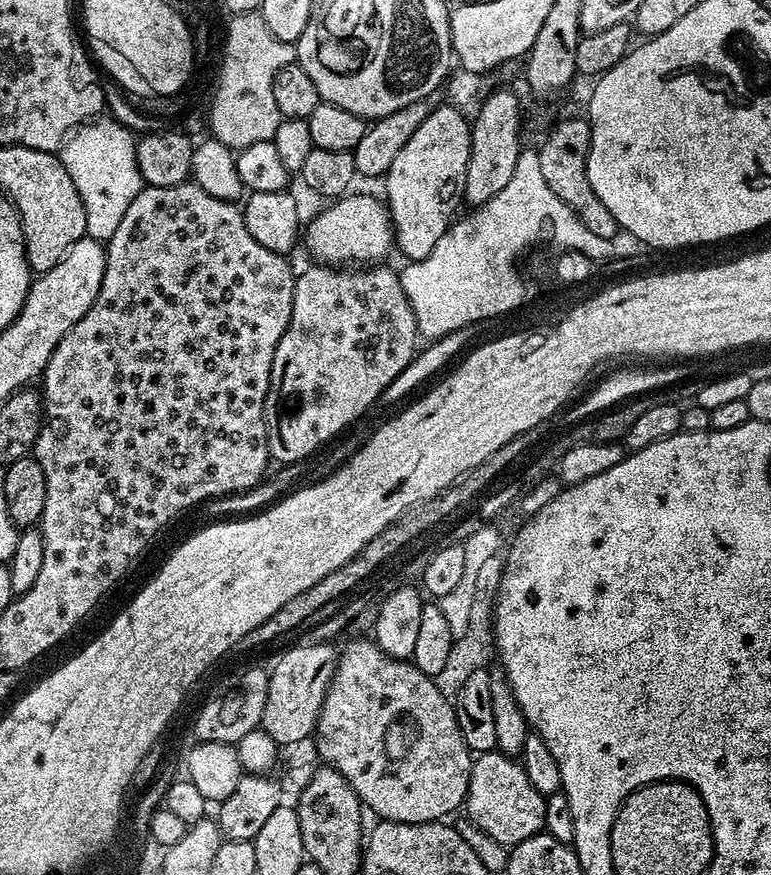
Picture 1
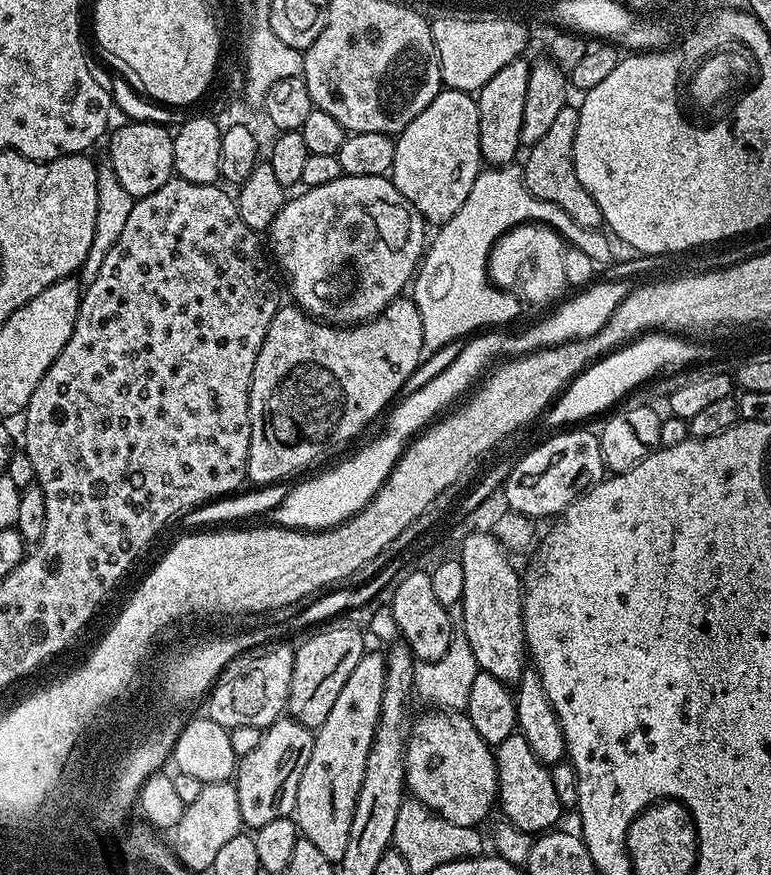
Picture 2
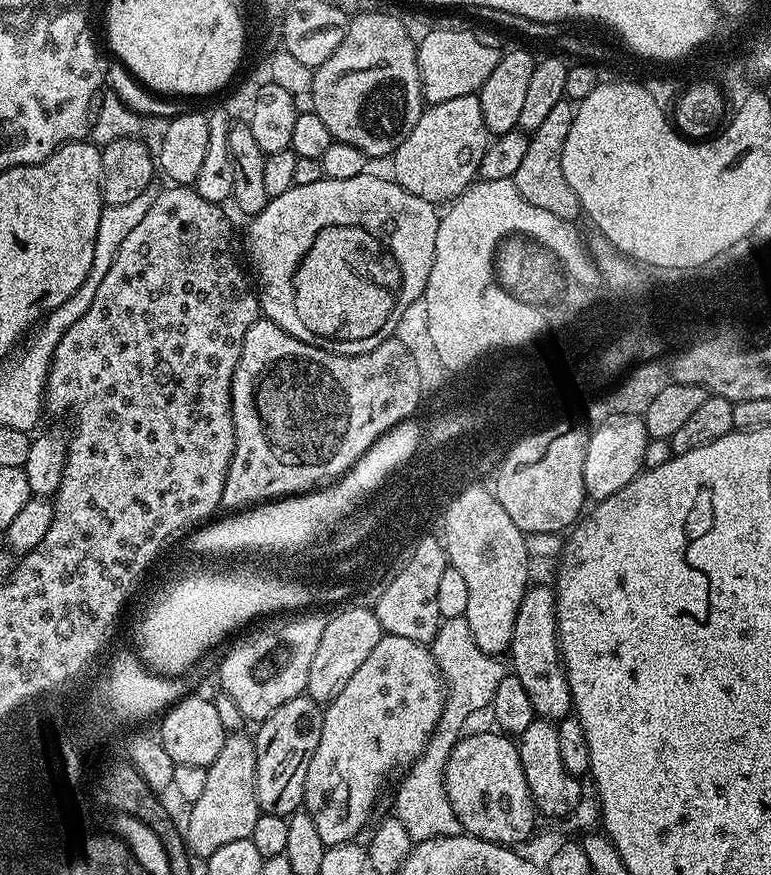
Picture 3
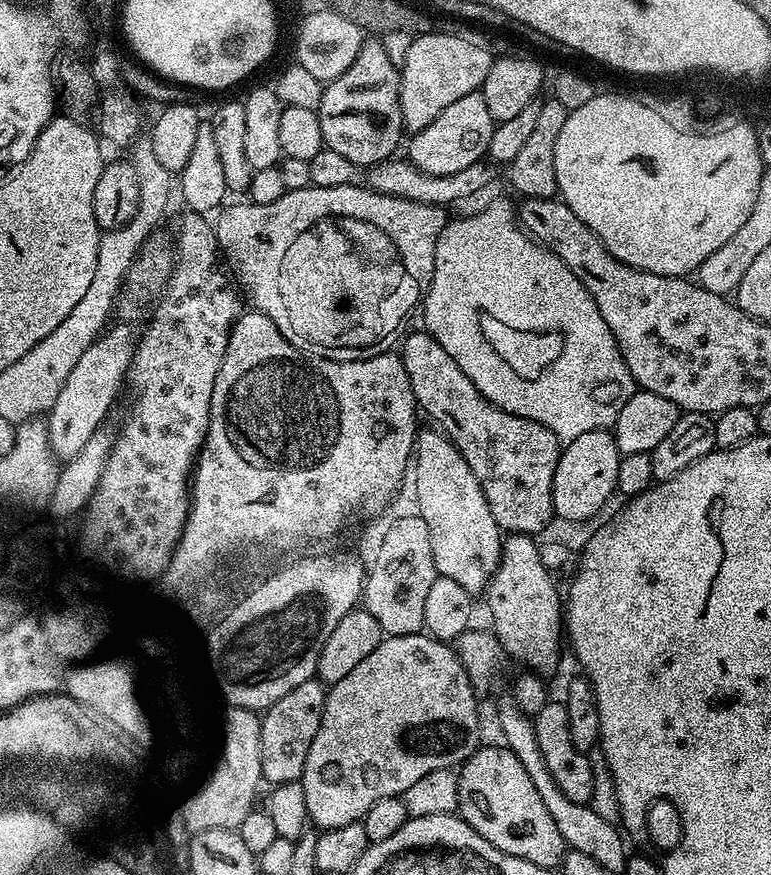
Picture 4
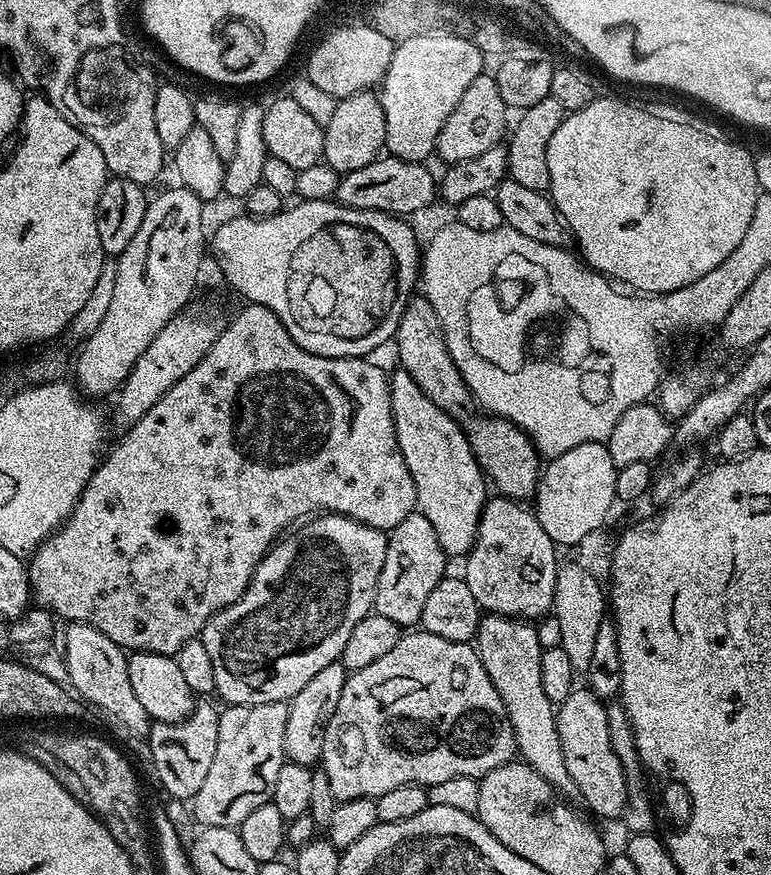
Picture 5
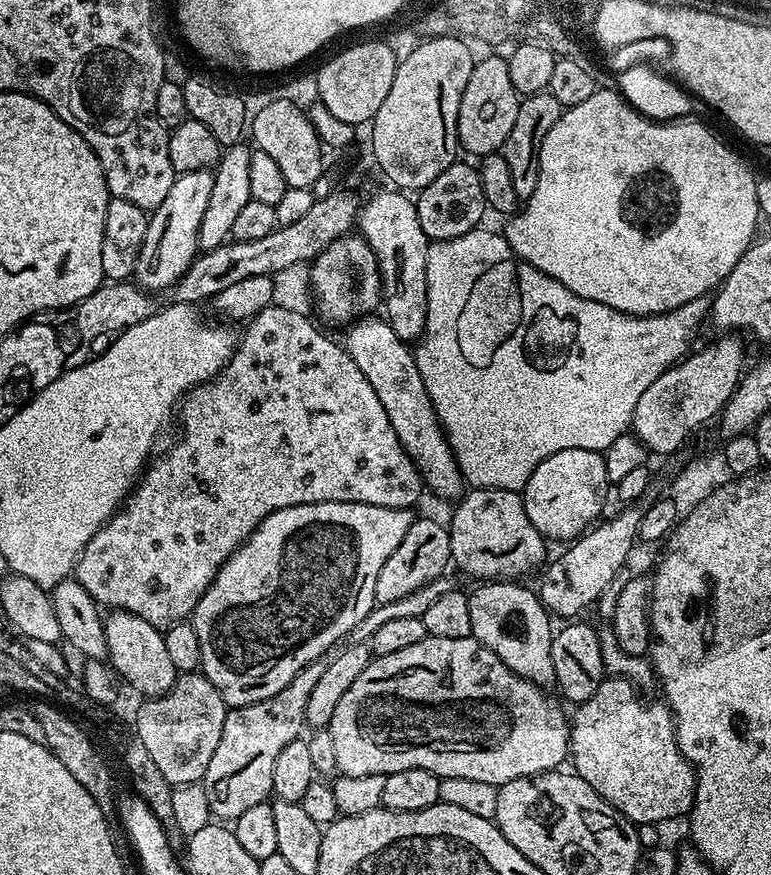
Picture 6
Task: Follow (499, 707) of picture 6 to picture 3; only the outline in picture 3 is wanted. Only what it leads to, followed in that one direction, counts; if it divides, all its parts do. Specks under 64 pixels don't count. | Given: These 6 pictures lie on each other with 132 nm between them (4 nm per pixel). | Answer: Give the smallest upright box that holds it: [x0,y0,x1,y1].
[303,635,442,846]

